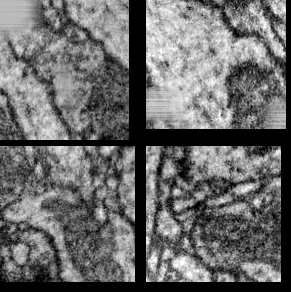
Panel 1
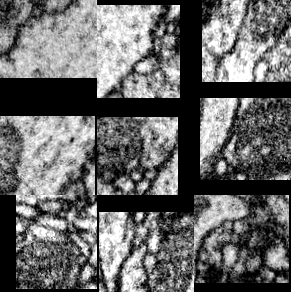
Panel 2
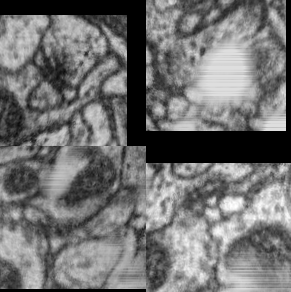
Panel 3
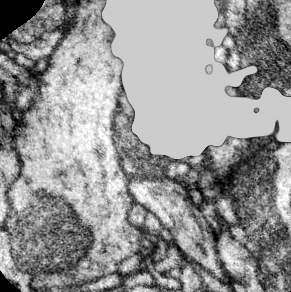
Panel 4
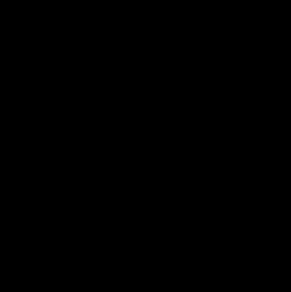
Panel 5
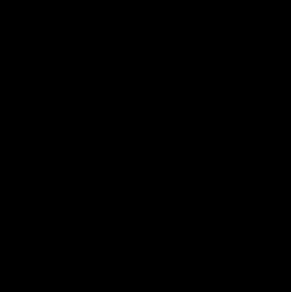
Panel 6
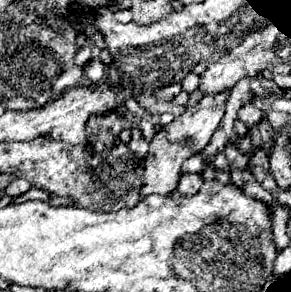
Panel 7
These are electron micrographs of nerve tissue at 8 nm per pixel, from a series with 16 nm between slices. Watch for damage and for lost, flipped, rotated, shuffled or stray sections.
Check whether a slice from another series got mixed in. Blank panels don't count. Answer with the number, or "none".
3

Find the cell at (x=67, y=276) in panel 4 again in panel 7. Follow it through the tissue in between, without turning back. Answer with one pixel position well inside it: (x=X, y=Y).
(x=187, y=246)

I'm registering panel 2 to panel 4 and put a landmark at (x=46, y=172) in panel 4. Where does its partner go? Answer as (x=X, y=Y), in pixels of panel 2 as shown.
(x=29, y=67)

